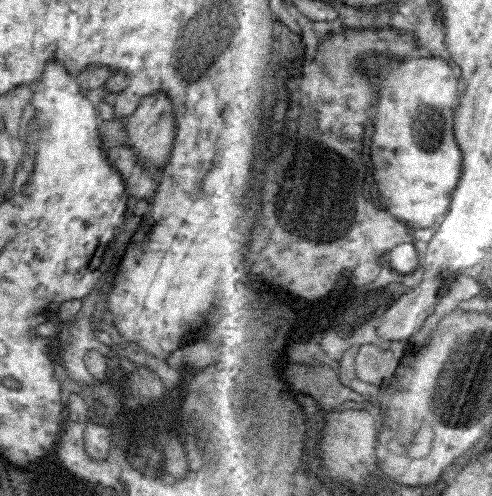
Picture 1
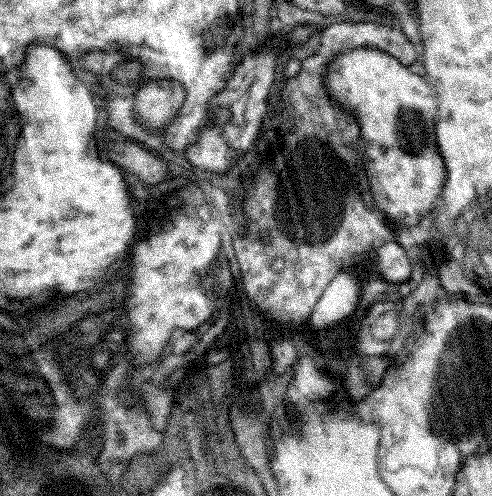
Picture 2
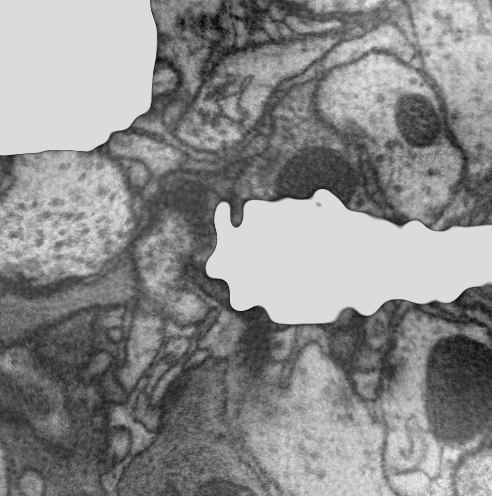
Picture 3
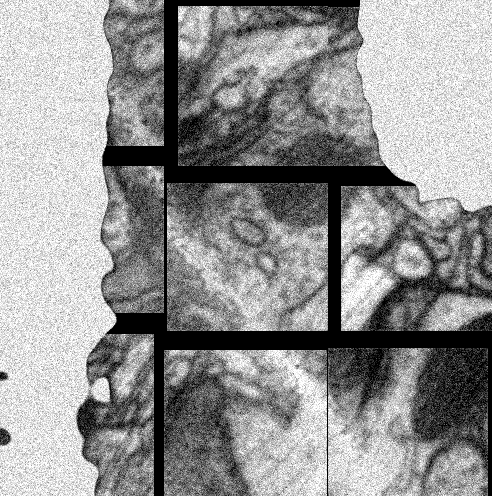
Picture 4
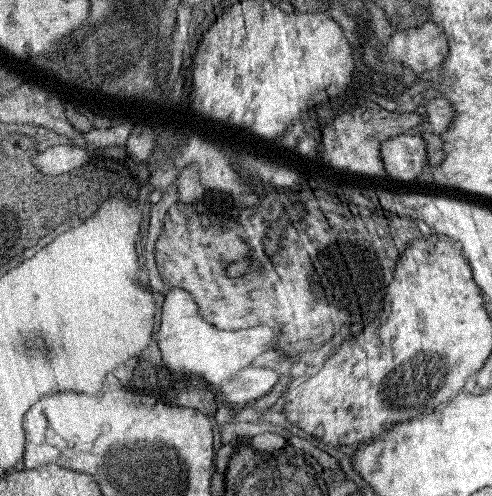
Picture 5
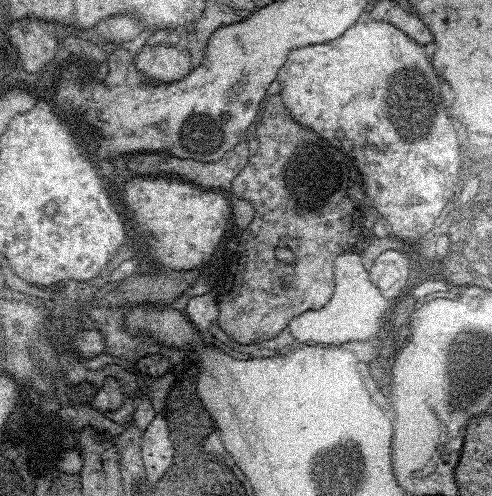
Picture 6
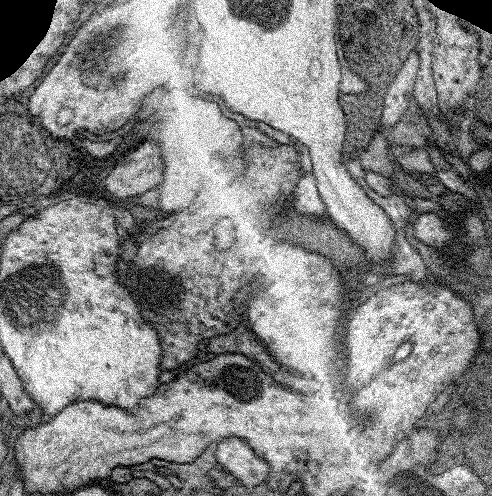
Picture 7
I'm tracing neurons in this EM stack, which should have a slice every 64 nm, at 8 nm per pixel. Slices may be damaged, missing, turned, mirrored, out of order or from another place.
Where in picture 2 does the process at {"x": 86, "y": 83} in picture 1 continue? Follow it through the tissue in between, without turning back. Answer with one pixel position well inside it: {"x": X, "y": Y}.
{"x": 100, "y": 62}

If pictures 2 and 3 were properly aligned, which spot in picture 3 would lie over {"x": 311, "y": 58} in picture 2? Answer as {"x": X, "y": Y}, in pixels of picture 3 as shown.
{"x": 312, "y": 80}

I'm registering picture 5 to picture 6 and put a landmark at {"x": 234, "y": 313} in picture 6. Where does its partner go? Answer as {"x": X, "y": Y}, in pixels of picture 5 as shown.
{"x": 183, "y": 223}

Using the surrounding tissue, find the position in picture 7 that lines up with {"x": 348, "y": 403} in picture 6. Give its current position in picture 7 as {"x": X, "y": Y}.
{"x": 224, "y": 40}

